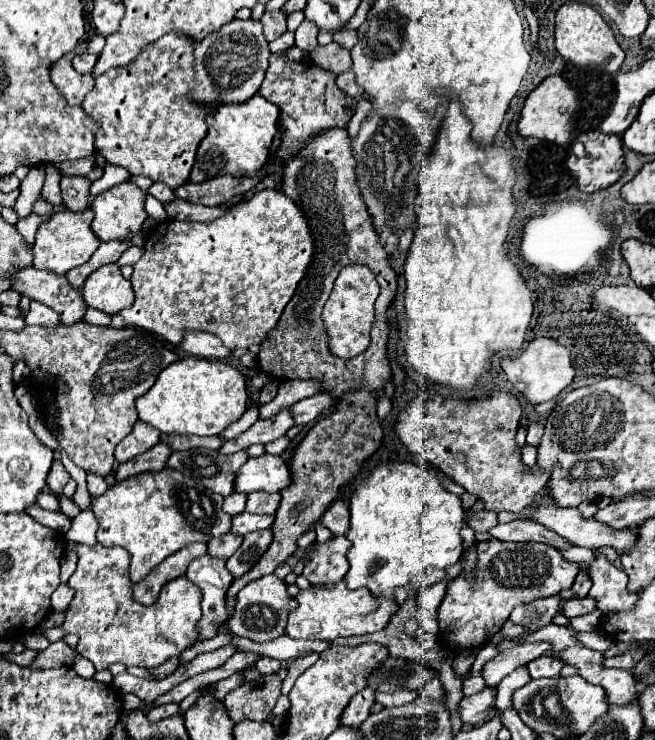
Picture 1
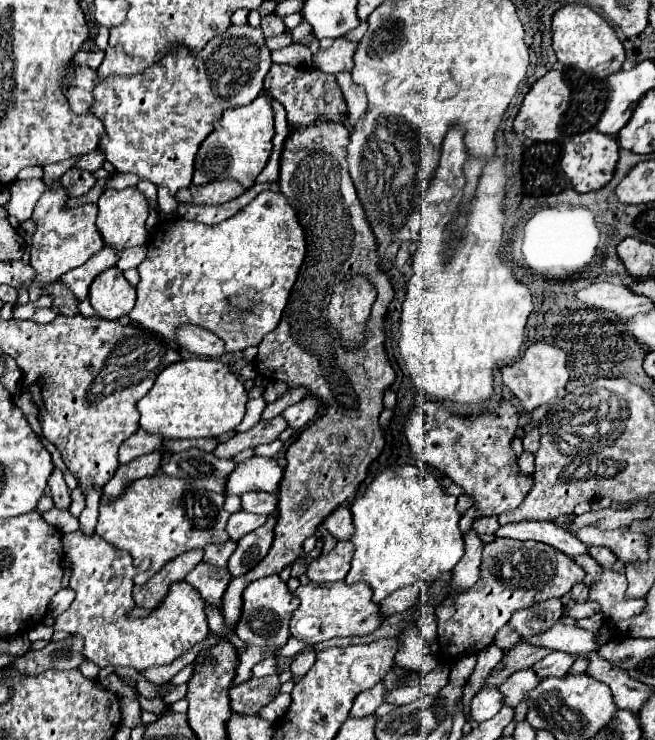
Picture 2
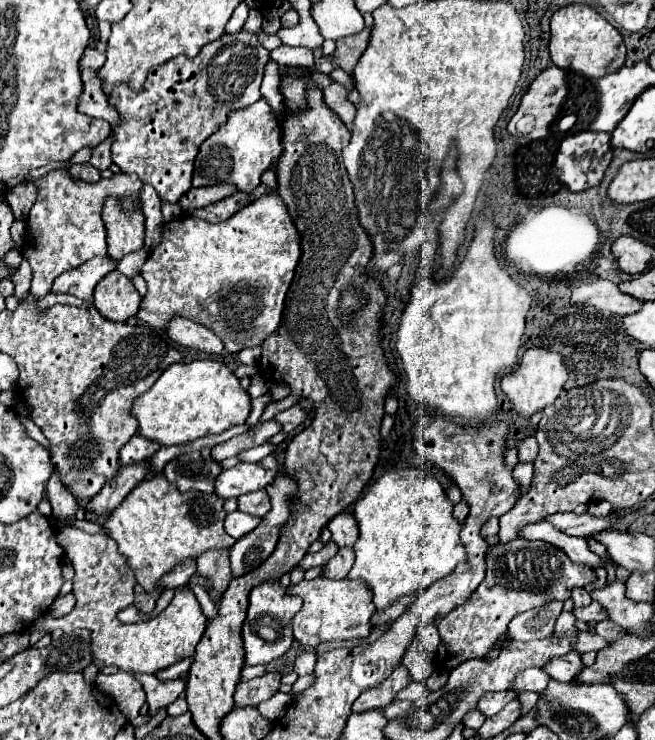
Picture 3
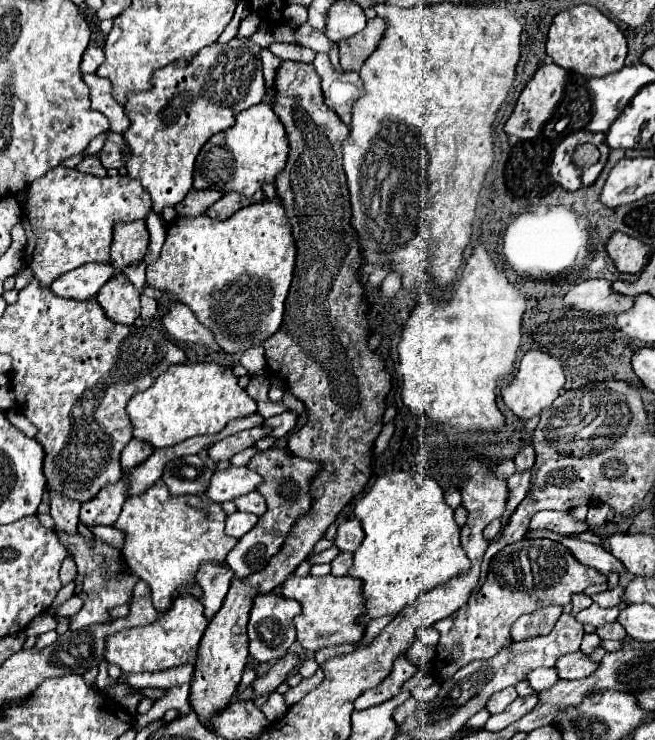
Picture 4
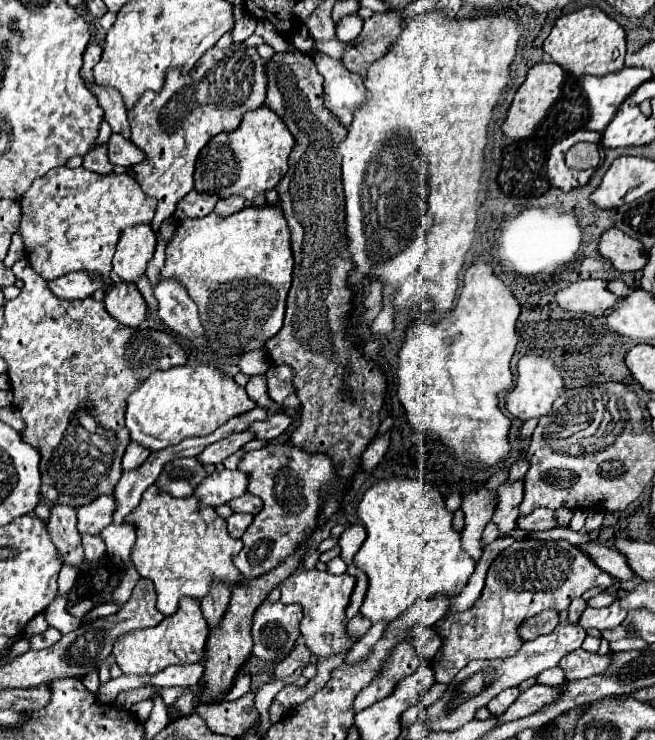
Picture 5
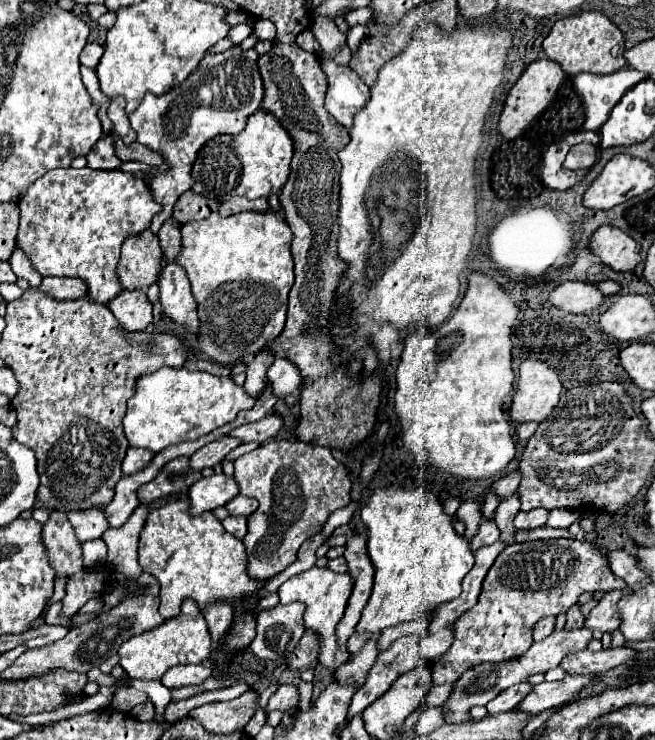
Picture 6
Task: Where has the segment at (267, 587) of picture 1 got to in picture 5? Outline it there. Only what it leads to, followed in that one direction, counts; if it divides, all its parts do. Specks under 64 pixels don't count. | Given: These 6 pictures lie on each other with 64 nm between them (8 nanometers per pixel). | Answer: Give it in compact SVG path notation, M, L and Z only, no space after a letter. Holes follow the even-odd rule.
M264 600L252 620L252 654L266 662L278 662L294 648L300 632L300 604Z

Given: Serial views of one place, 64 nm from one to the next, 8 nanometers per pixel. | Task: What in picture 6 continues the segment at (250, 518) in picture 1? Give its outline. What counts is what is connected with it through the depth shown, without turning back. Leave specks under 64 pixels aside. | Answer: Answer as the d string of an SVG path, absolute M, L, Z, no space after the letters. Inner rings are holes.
M228 516L226 520L222 520L224 528L226 528L230 534L234 534L236 538L240 538L240 540L246 536L246 522L248 522L246 516Z

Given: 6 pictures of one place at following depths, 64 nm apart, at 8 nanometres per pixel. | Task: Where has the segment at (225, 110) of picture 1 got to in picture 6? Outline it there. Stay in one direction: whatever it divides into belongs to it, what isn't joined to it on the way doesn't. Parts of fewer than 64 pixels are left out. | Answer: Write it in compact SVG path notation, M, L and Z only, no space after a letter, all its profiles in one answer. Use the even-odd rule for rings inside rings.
M258 110L248 116L246 128L240 134L222 134L202 146L192 168L192 190L206 198L214 198L216 202L224 202L232 196L246 196L248 200L254 200L270 196L272 192L276 194L288 180L292 146L292 136L288 136L280 120L276 120L270 112Z

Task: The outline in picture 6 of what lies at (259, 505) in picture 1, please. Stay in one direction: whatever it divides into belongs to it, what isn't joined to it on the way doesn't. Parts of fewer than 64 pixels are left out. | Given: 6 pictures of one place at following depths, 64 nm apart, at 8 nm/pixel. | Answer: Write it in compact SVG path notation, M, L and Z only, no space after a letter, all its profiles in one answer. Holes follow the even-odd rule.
M236 496L234 500L230 500L228 504L226 504L226 508L228 508L228 512L230 514L244 514L244 516L250 516L252 512L256 512L256 508L258 508L258 504L256 504L256 500L254 498L248 498L248 496Z

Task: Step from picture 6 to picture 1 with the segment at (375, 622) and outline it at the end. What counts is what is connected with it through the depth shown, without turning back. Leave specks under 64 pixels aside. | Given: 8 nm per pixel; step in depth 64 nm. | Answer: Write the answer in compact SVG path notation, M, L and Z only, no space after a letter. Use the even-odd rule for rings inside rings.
M388 462L388 464L378 464L370 474L366 474L362 478L362 482L358 486L352 488L350 492L350 528L348 532L344 534L350 542L352 542L352 548L348 550L348 562L350 562L350 570L346 572L344 580L346 584L350 586L366 586L374 596L380 596L380 594L388 594L392 590L392 586L404 586L408 584L418 572L422 572L424 568L432 566L432 568L448 568L452 564L456 564L464 552L464 546L462 546L462 536L460 536L460 530L462 530L462 524L464 524L464 510L462 510L462 502L458 496L450 494L448 490L444 490L444 486L438 482L438 478L430 472L426 472L424 468L420 468L418 464L414 462Z

